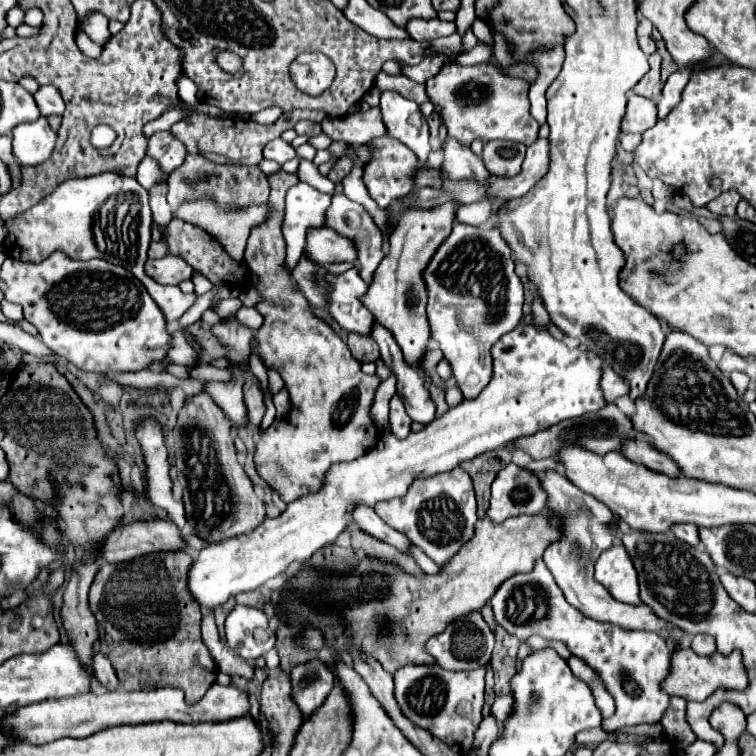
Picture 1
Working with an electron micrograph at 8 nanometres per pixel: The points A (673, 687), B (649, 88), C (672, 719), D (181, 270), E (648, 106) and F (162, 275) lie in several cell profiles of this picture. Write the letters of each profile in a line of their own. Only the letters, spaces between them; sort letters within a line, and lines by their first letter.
A
B
C
D F
E

